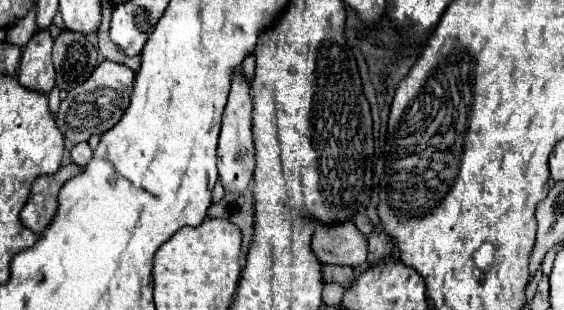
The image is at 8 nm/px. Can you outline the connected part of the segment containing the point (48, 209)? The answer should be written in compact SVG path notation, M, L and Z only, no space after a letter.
M77 164L61 166L55 174L43 174L33 182L31 196L21 210L21 222L31 228L35 234L43 234L43 230L51 224L59 204L57 204L57 192L59 188L73 176L81 174L83 168Z

